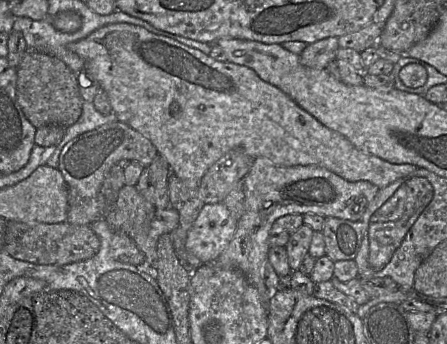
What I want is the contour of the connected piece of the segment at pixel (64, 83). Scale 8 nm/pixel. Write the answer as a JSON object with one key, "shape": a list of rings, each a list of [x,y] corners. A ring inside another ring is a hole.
{"shape":[[[35,50],[26,51],[17,68],[16,91],[25,117],[37,129],[47,125],[68,128],[82,114],[84,100],[74,73],[63,61],[52,55]]]}

